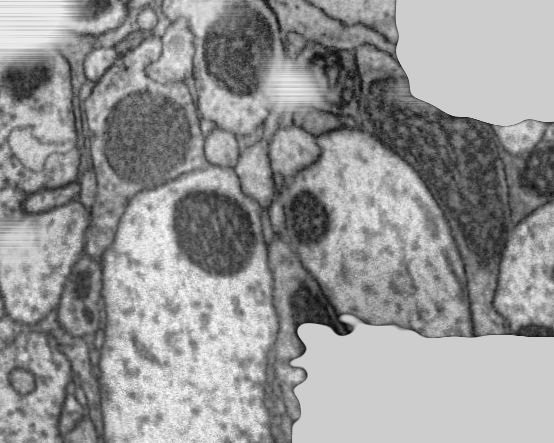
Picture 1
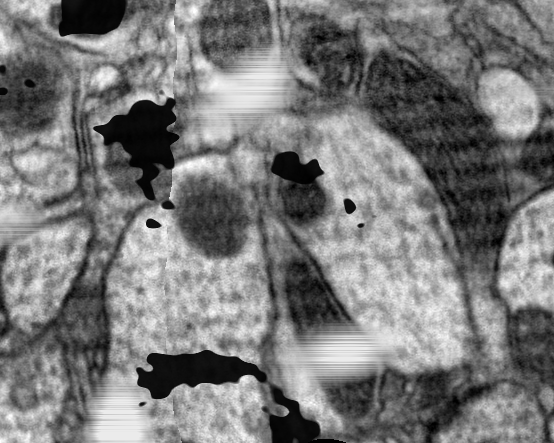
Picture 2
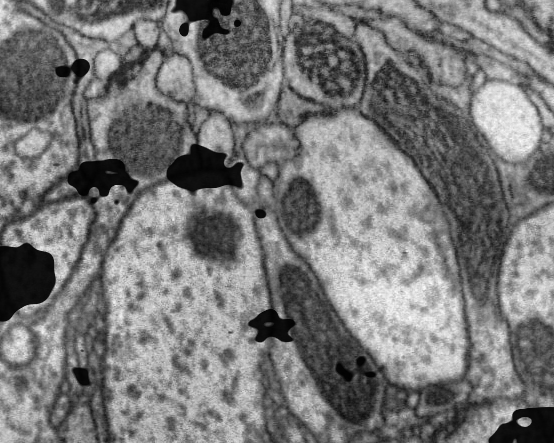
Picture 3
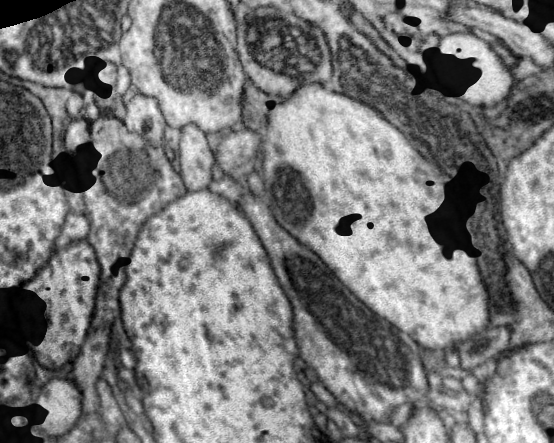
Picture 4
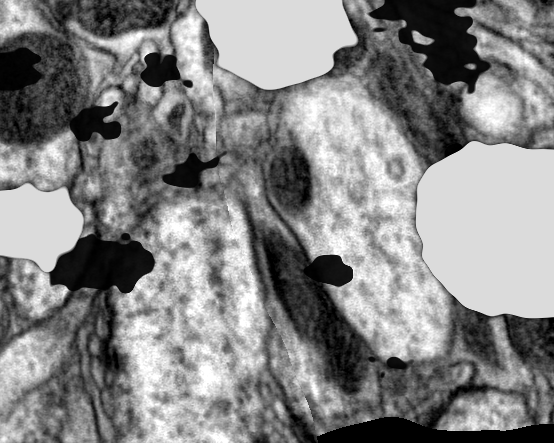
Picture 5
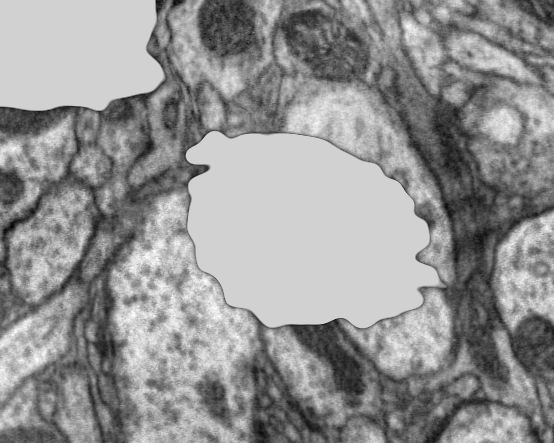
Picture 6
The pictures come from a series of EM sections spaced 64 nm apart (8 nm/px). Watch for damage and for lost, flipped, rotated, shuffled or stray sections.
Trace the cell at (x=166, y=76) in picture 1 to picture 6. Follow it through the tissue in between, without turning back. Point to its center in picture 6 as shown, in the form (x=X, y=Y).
(x=166, y=106)

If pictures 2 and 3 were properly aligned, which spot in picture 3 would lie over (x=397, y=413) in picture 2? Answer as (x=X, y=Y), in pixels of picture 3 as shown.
(x=398, y=428)

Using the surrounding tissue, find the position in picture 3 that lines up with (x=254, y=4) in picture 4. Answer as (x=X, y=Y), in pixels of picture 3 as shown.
(x=307, y=5)

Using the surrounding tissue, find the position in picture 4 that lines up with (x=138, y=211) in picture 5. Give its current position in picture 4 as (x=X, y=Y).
(x=133, y=232)

